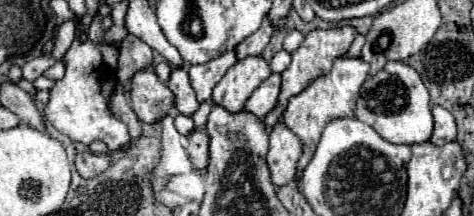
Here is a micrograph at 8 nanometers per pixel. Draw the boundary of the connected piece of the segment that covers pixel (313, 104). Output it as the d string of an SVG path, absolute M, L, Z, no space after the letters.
M336 58L330 74L326 74L322 78L316 78L304 92L290 98L288 108L286 108L282 118L284 118L284 124L302 140L302 146L304 146L302 148L302 158L298 162L296 182L300 180L302 170L306 168L310 158L314 156L314 150L318 146L320 134L326 128L326 124L330 124L332 120L340 118L340 116L348 116L348 118L354 116L356 96L358 96L360 86L368 78L368 70L370 70L370 66L362 58Z

